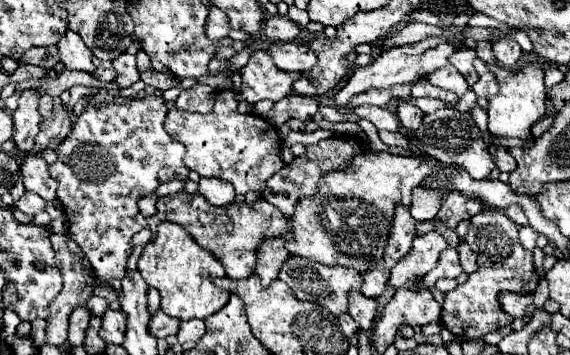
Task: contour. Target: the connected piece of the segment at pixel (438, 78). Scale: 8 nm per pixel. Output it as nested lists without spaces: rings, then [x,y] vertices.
[[[452,65],[442,67],[442,71],[432,71],[432,73],[428,73],[426,79],[428,79],[432,85],[440,87],[440,89],[454,91],[454,93],[460,95],[460,97],[468,91],[468,83],[466,83],[466,79],[464,79]]]

